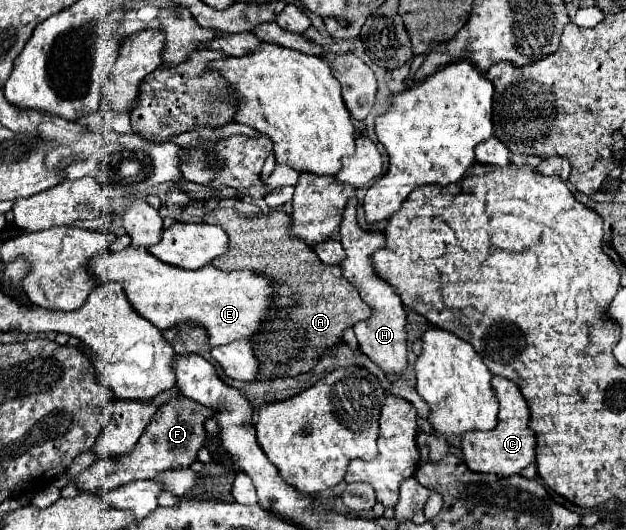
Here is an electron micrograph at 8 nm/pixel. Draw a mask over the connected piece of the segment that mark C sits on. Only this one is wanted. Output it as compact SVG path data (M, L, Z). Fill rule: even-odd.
M493 376L491 384L499 402L497 426L489 432L467 432L463 436L463 456L473 472L513 476L535 462L535 432L529 428L529 408L517 384L501 376Z

